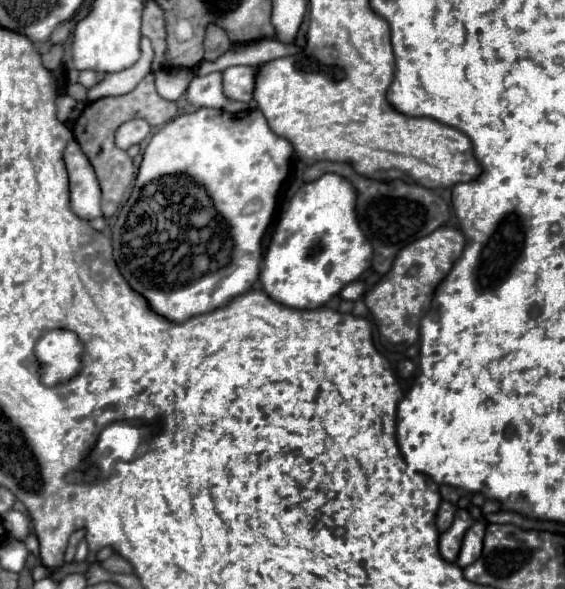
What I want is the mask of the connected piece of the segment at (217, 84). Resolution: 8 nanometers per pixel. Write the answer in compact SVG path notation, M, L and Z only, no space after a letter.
M211 72L207 76L193 76L187 88L187 102L195 108L219 108L227 112L241 112L247 110L247 104L231 102L223 94L221 72Z

